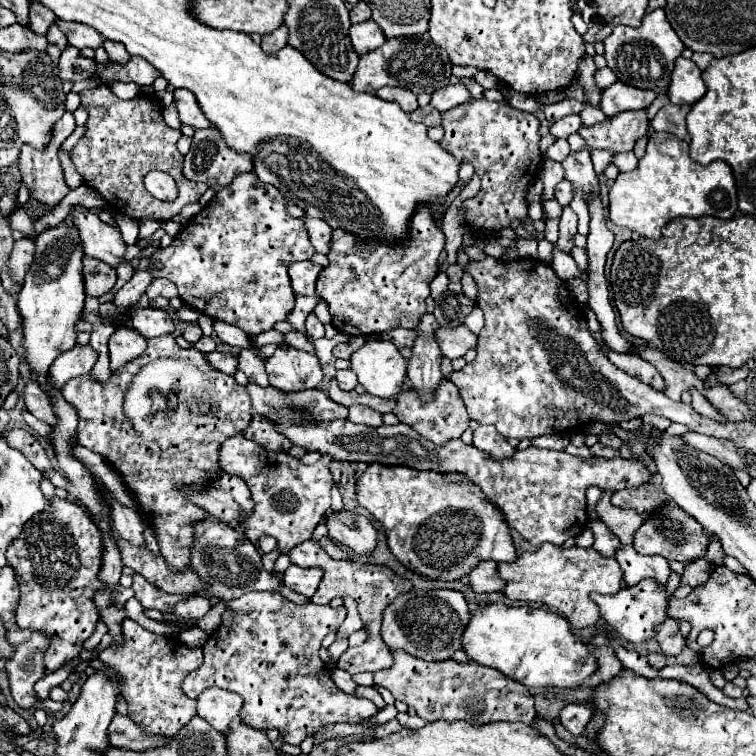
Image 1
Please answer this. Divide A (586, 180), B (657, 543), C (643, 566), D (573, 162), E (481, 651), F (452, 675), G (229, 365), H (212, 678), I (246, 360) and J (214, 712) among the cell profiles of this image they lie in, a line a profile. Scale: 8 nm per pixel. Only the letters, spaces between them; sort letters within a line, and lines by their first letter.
A D
B
C
E
F
G
H
I
J

